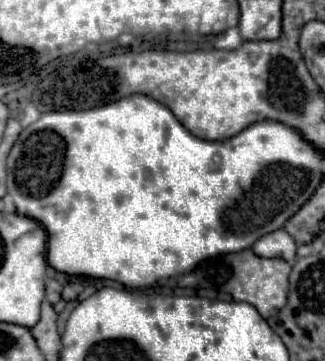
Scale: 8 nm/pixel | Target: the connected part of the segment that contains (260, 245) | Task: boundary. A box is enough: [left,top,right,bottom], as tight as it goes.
[251,229,297,261]

